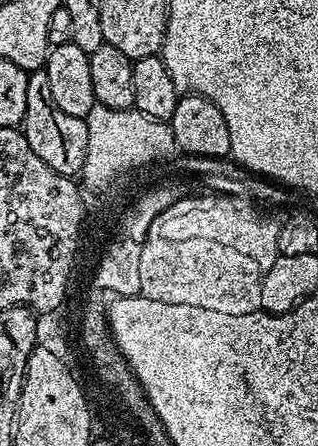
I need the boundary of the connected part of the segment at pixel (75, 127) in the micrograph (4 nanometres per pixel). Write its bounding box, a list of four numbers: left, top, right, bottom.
[24,69,88,176]

